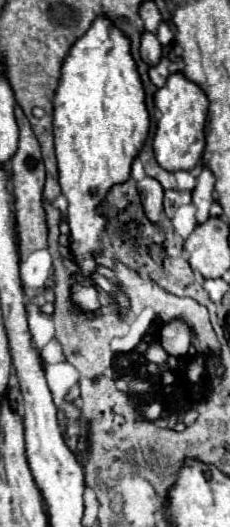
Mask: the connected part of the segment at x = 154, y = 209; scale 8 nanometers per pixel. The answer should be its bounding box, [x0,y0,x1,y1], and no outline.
[138,177,164,221]

